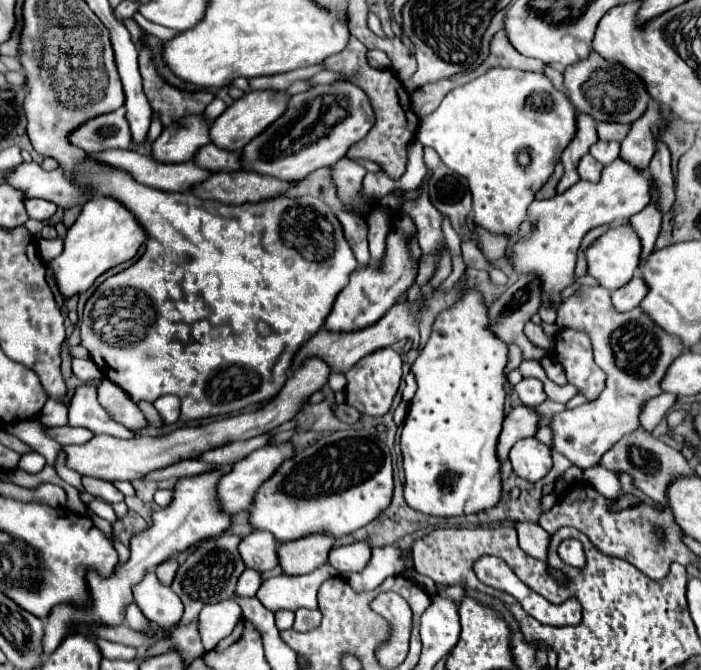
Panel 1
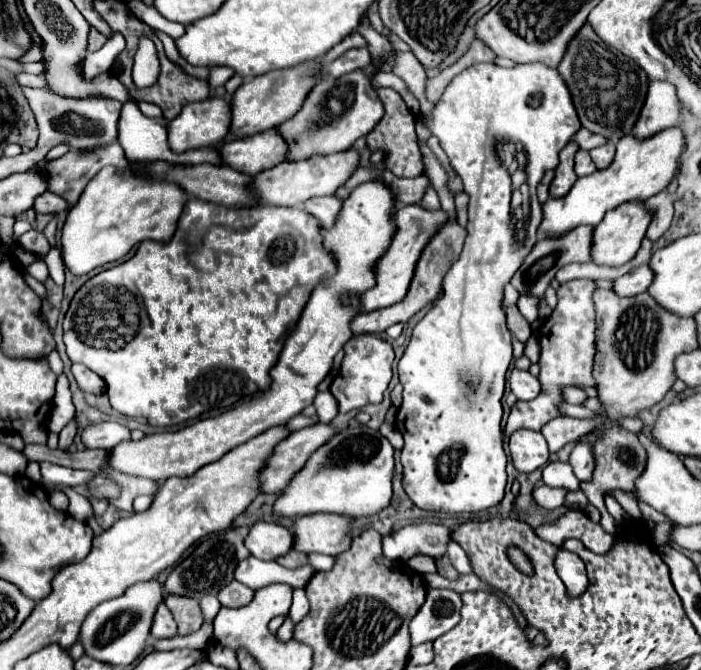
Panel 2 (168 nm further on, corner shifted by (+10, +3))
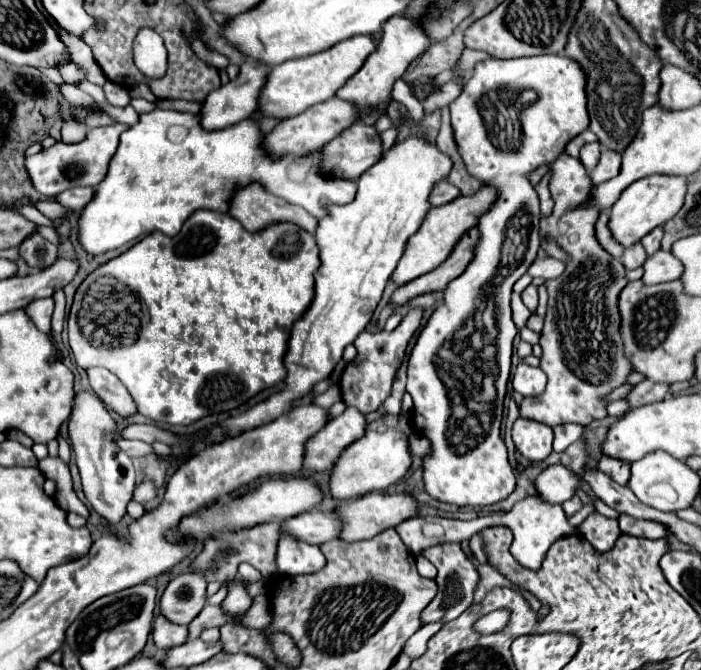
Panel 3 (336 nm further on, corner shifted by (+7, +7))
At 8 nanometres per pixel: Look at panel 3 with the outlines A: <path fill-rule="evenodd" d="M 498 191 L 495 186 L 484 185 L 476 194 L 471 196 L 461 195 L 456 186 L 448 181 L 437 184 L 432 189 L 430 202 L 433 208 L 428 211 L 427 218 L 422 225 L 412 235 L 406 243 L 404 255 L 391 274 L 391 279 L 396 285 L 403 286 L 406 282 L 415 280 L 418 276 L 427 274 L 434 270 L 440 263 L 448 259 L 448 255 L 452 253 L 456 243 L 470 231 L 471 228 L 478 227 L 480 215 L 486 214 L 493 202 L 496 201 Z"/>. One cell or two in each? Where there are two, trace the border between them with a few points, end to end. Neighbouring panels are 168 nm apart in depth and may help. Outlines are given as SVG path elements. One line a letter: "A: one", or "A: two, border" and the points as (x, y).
A: two, border (460, 196), (447, 203), (433, 207)

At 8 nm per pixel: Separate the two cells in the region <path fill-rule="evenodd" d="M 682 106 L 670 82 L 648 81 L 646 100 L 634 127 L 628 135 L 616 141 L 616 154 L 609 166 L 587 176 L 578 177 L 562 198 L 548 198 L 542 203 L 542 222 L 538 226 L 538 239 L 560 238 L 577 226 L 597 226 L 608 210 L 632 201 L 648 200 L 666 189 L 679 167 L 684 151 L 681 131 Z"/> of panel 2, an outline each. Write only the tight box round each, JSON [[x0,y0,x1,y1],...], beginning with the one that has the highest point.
[[628,81,681,139],[538,126,684,239]]

